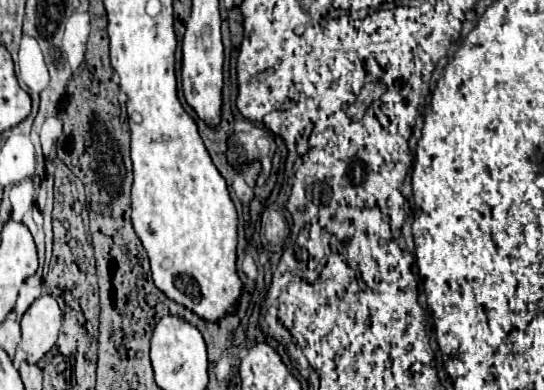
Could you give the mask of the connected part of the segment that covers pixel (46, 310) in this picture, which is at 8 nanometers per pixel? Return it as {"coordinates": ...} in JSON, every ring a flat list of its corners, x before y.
{"coordinates":[[38,297,22,315,22,347,28,363,38,363,56,343,62,325,62,311,54,297]]}

